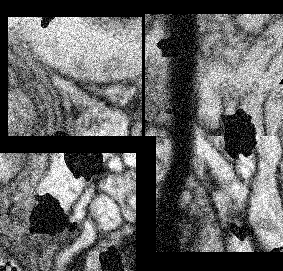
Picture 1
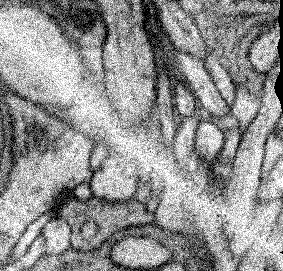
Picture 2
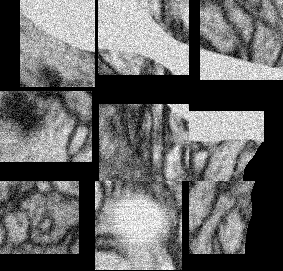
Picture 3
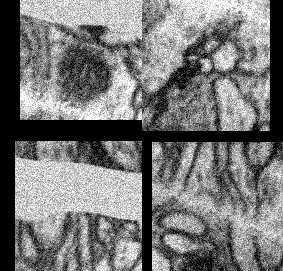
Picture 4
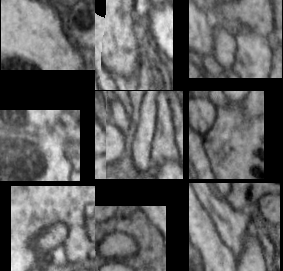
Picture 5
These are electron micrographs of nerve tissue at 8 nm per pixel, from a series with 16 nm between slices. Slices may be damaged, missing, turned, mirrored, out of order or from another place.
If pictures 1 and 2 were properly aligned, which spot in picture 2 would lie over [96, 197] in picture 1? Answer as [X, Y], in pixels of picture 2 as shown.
[53, 221]

